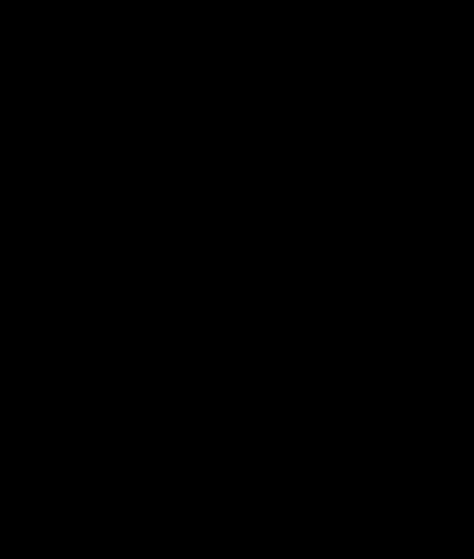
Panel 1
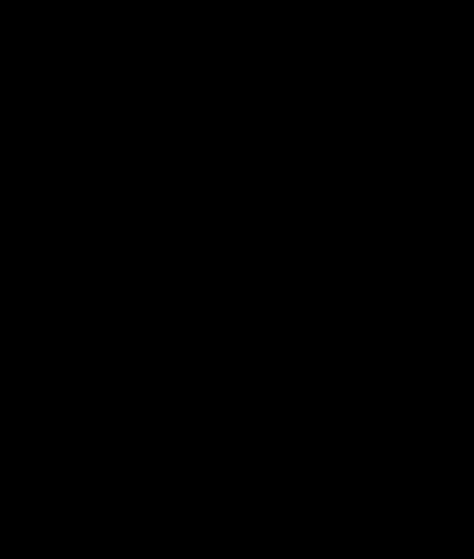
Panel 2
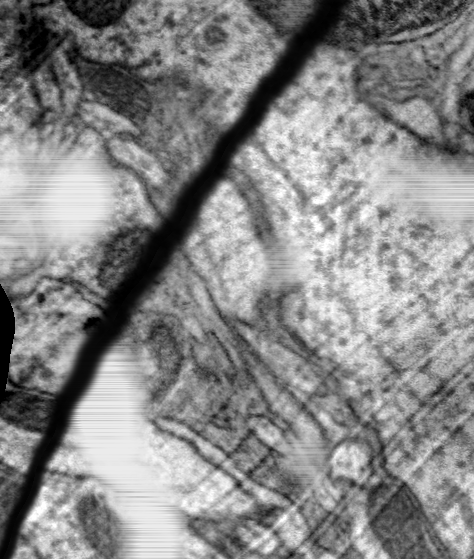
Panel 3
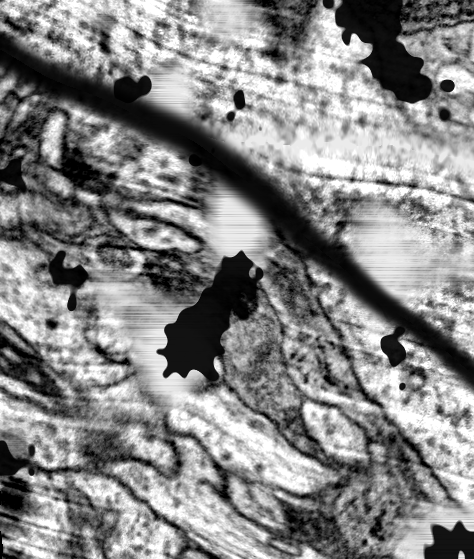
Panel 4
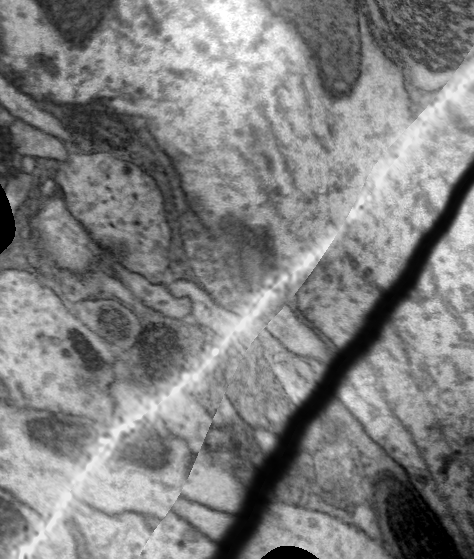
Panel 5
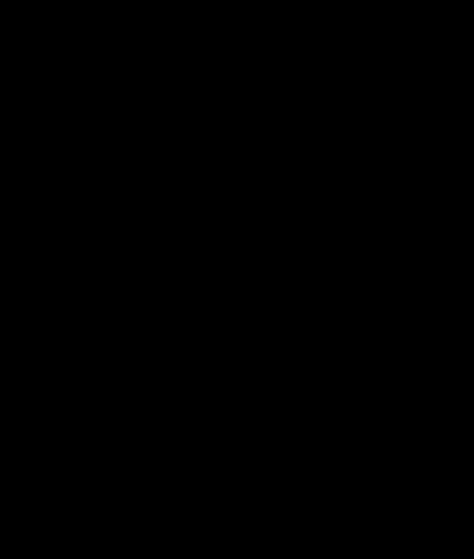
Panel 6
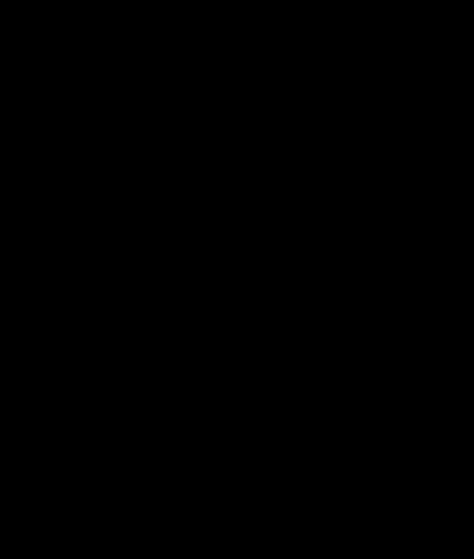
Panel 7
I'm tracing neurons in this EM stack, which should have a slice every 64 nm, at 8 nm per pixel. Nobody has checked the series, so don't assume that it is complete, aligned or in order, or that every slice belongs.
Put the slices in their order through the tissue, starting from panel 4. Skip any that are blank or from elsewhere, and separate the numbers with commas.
4, 5, 3

